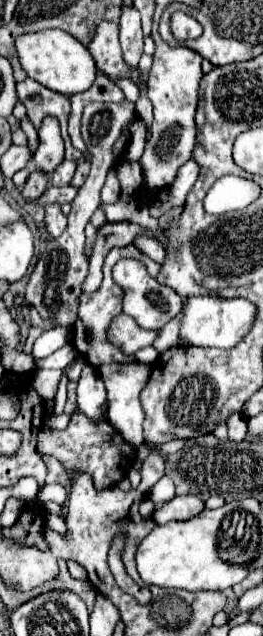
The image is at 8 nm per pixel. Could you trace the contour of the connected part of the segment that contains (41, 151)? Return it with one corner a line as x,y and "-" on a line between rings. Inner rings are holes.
46,116
38,130
38,136
40,136
40,144
34,154
34,166
36,170
50,176
56,170
56,166
62,164
64,160
64,142
60,136
58,120
54,120
52,116

